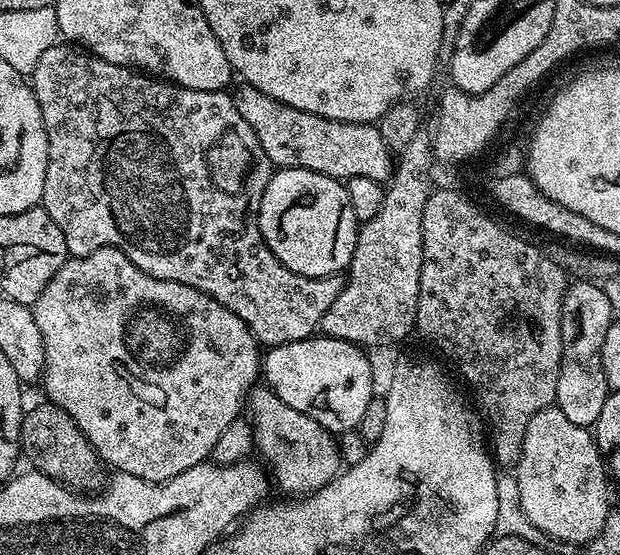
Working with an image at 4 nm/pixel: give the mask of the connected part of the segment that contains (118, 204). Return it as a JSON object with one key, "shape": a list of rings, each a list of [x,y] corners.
{"shape":[[[56,44],[43,52],[31,73],[31,85],[35,92],[35,100],[39,100],[49,145],[47,176],[43,180],[41,206],[51,216],[51,220],[59,224],[59,232],[63,232],[63,240],[72,257],[82,258],[104,246],[121,250],[131,260],[131,264],[135,264],[143,272],[159,280],[187,284],[219,300],[219,304],[235,312],[235,316],[239,316],[239,320],[243,320],[247,329],[257,337],[258,343],[266,347],[303,340],[320,327],[321,317],[327,312],[327,308],[331,308],[331,304],[335,304],[335,300],[343,293],[342,279],[335,274],[326,278],[299,276],[299,272],[291,272],[291,268],[283,265],[275,256],[275,252],[267,248],[263,232],[259,228],[257,213],[263,200],[263,192],[269,183],[269,175],[274,173],[275,167],[269,161],[267,152],[263,152],[255,132],[251,132],[251,124],[247,124],[247,120],[239,116],[239,108],[235,108],[232,93],[225,90],[199,92],[195,88],[176,86],[174,82],[138,72],[128,66],[111,64],[92,52],[74,48],[69,44]]]}

